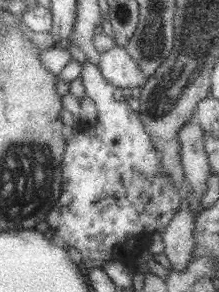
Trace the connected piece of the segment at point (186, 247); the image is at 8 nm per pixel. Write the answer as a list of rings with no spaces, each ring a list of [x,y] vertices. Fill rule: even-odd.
[[[188,200],[176,212],[172,223],[163,230],[164,253],[169,259],[172,269],[183,272],[190,265],[196,251],[196,228],[194,212]]]

